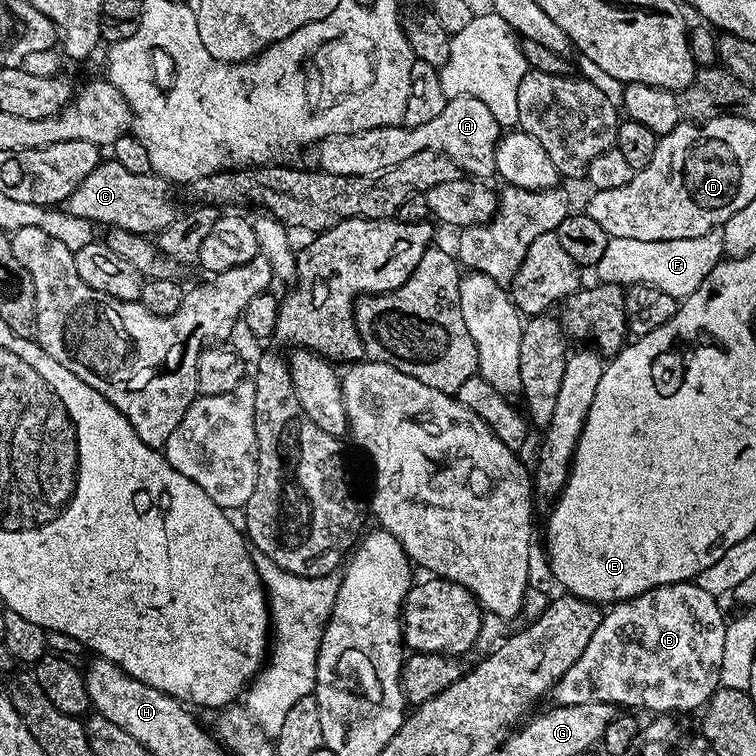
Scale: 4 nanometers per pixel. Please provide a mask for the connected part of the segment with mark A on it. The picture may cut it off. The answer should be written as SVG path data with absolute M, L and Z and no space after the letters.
M454 97L449 99L446 110L442 110L438 118L426 122L426 126L371 128L365 132L351 132L349 136L329 136L320 141L315 152L319 171L343 176L374 176L381 170L398 167L410 154L422 150L441 151L458 165L461 173L472 178L488 178L496 171L495 152L501 136L502 127L486 102L474 97Z

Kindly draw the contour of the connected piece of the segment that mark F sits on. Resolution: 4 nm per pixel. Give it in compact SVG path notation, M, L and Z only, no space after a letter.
M723 231L707 232L698 238L682 238L681 240L659 240L658 242L638 242L638 238L611 238L600 261L594 265L596 280L601 284L619 284L621 286L649 285L670 294L674 299L683 301L684 297L694 294L698 286L714 270L724 256Z

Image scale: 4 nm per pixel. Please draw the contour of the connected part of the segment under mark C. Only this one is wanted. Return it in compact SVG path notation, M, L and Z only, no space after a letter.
M114 158L105 159L70 194L66 212L74 218L82 218L93 226L115 226L139 236L151 237L170 226L178 217L176 200L172 197L173 185L163 176L130 174Z

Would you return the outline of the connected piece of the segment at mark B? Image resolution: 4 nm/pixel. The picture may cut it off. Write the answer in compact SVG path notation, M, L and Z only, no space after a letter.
M696 582L658 586L629 600L613 603L601 615L598 630L594 630L594 638L590 638L586 650L582 650L582 658L578 658L556 684L555 703L612 703L624 710L645 708L648 714L679 714L703 709L721 687L720 671L726 668L722 658L726 615L720 603Z

